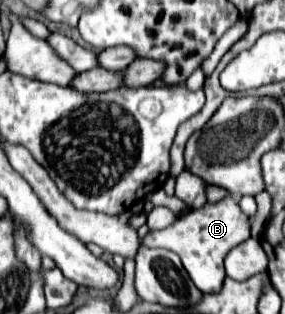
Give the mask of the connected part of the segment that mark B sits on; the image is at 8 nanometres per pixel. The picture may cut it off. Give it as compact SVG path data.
M227 195L219 203L207 203L199 211L189 211L187 215L179 217L173 227L161 231L149 231L143 237L143 243L147 247L163 247L175 251L181 257L181 263L189 273L191 281L197 285L197 289L203 293L217 293L225 279L225 267L223 267L225 255L233 247L247 241L249 237L251 237L249 219L241 215L237 201L231 195Z

